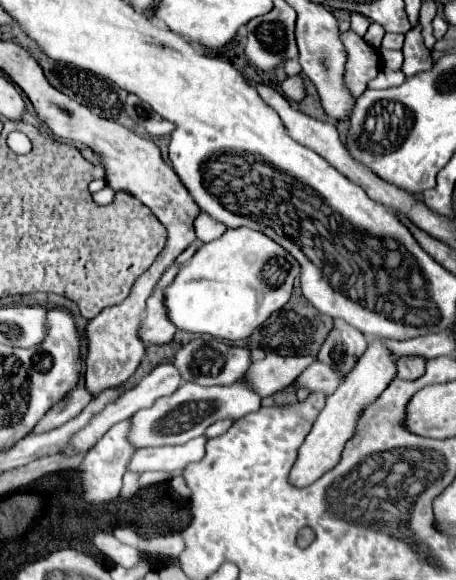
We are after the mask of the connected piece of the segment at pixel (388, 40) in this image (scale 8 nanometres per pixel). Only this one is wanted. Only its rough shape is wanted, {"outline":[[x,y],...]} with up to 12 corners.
{"outline":[[386,33],[382,47],[386,49],[402,49],[404,35]]}

